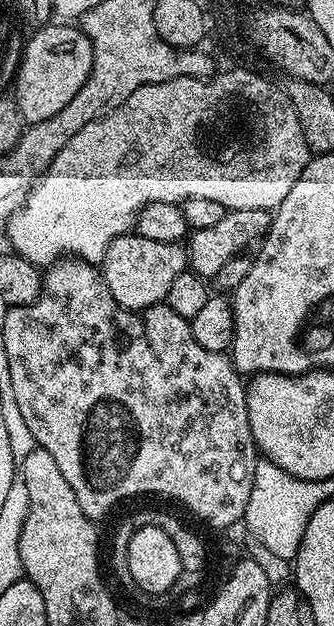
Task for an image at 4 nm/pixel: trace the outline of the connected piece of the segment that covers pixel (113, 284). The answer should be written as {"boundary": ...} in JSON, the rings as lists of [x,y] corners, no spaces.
{"boundary":[[[125,235],[115,237],[104,252],[102,276],[110,295],[125,311],[143,311],[167,298],[170,283],[189,268],[187,248],[177,242],[155,242],[154,239]]]}

